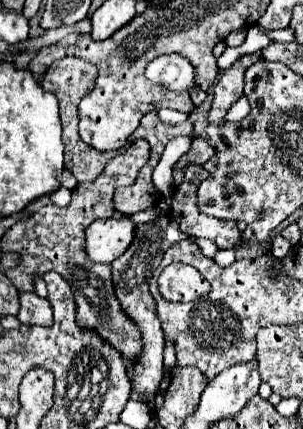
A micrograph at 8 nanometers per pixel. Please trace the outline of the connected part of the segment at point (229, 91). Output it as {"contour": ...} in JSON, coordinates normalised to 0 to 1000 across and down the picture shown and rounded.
{"contour":[[[861,119],[828,128],[809,128],[785,138],[752,166],[733,170],[733,179],[706,198],[706,235],[686,268],[693,291],[739,291],[746,287],[746,259],[766,249],[772,235],[799,226],[805,207],[805,161],[825,156],[832,142],[868,138]]]}

